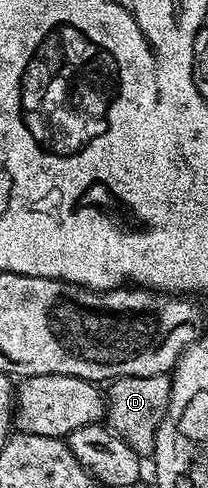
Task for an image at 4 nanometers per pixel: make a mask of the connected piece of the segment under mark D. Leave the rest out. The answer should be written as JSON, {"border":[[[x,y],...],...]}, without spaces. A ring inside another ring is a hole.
{"border":[[[169,374],[150,375],[149,377],[117,377],[106,389],[106,424],[112,432],[126,442],[141,459],[151,458],[156,449],[156,436],[158,427],[168,410],[170,403],[170,391],[172,390],[172,379]]]}

